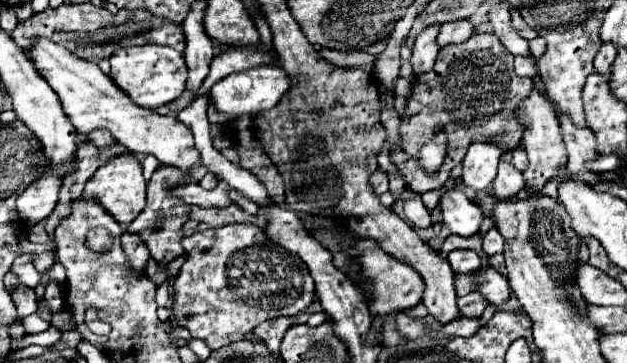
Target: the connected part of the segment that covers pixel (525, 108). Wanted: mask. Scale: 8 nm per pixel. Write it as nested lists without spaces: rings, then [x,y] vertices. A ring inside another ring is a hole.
[[[533,90],[531,96],[519,104],[517,118],[525,126],[525,134],[523,134],[521,146],[525,148],[525,152],[529,156],[529,168],[523,172],[523,178],[525,178],[525,188],[533,196],[551,178],[559,176],[559,170],[563,166],[567,166],[567,150],[565,150],[563,138],[559,134],[559,122],[557,122],[557,114],[553,110],[553,104],[545,96],[541,96],[537,90]]]

